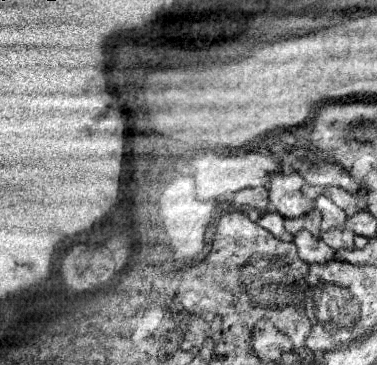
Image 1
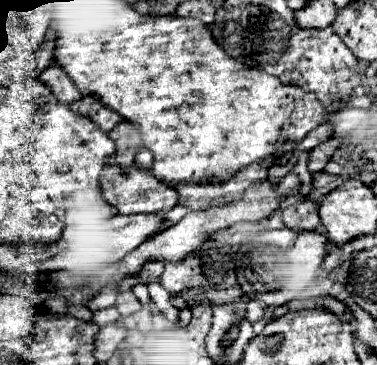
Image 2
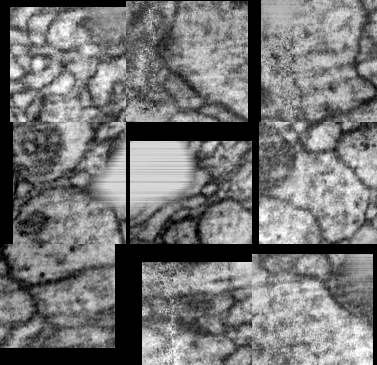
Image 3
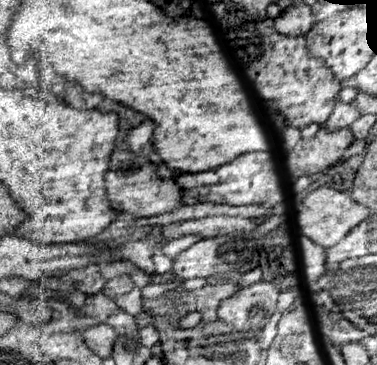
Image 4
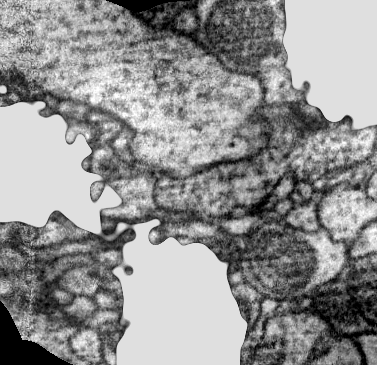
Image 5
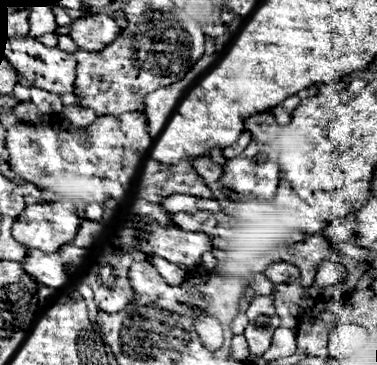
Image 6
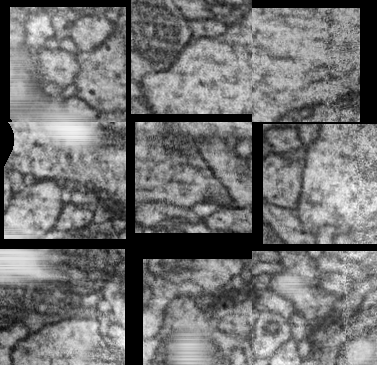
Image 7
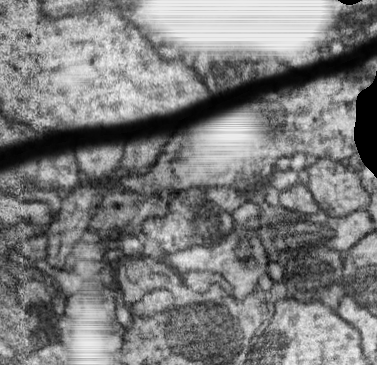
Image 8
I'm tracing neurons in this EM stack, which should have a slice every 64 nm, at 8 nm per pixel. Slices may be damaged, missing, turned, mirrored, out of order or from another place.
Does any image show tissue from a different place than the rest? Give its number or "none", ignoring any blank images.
1

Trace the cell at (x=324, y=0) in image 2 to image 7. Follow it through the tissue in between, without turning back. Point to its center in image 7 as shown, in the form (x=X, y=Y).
(x=87, y=32)

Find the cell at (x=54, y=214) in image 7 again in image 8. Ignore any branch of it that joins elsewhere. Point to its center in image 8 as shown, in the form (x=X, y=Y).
(x=338, y=192)

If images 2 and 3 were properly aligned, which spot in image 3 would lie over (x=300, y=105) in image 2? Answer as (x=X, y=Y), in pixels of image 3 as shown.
(x=308, y=227)

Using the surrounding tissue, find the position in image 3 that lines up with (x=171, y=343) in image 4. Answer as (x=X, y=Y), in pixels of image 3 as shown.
(x=44, y=109)

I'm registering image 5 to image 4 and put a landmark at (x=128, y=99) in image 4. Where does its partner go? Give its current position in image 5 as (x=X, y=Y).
(x=109, y=105)

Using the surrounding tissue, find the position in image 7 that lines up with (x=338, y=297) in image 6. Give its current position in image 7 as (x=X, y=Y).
(x=347, y=310)

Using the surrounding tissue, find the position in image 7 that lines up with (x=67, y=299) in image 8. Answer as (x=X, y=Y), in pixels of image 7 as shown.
(x=303, y=323)

